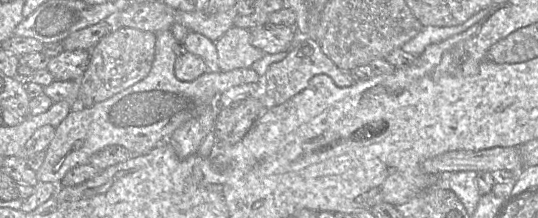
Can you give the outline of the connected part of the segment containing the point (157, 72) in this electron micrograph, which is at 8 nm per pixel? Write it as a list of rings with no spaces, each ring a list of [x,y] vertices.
[[[164,30],[155,34],[154,61],[149,74],[143,80],[91,107],[73,108],[67,117],[56,127],[55,135],[45,150],[44,163],[36,172],[40,183],[59,184],[69,170],[75,166],[89,163],[93,154],[107,146],[123,146],[131,153],[131,157],[146,155],[152,149],[168,140],[176,129],[198,116],[209,105],[220,103],[221,95],[229,88],[261,81],[259,75],[250,68],[215,73],[207,71],[193,81],[180,81],[174,74],[174,64],[176,61],[174,44],[177,41],[173,33],[171,30]]]

